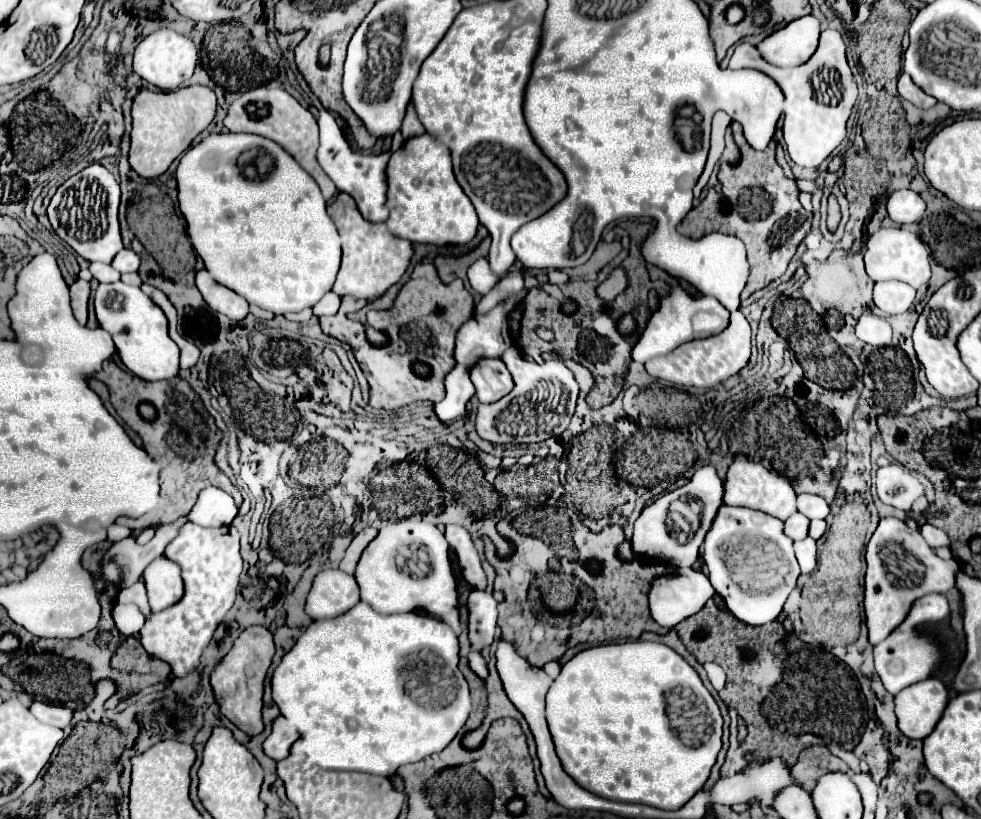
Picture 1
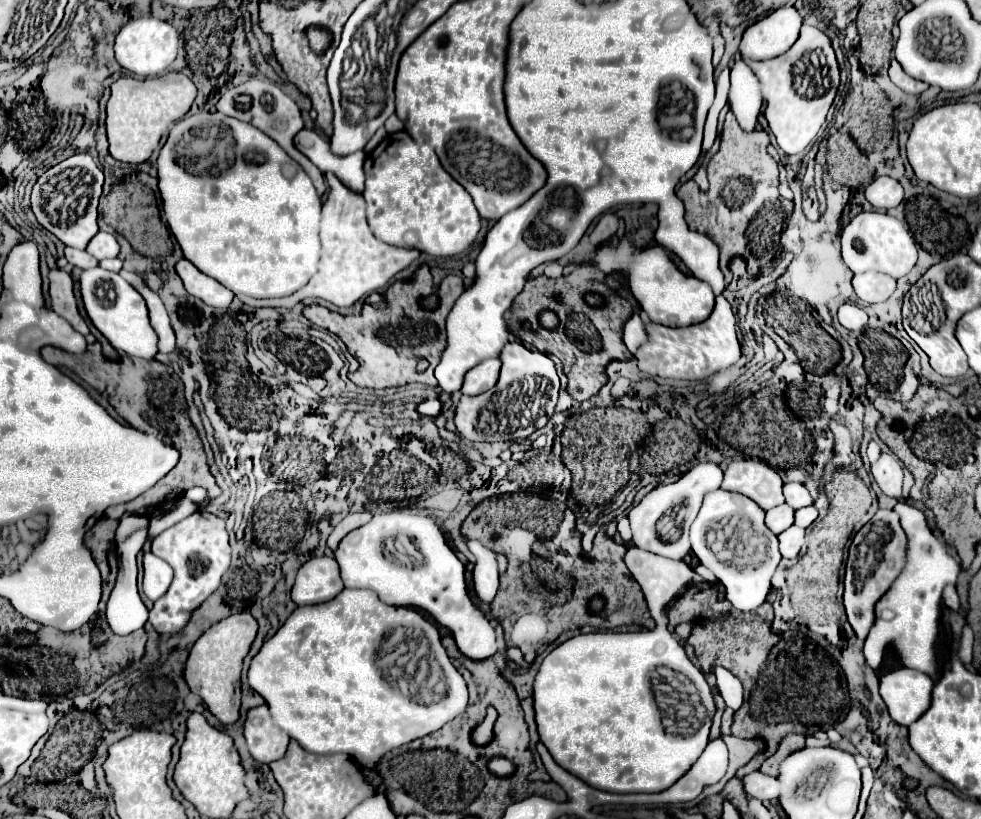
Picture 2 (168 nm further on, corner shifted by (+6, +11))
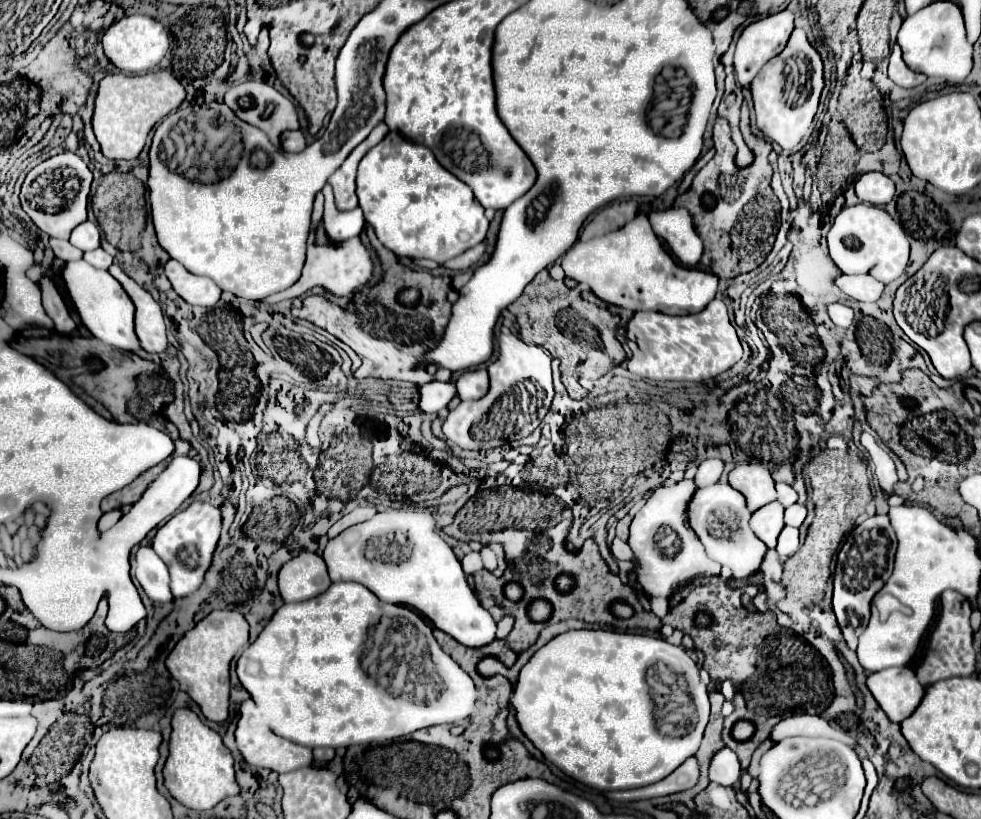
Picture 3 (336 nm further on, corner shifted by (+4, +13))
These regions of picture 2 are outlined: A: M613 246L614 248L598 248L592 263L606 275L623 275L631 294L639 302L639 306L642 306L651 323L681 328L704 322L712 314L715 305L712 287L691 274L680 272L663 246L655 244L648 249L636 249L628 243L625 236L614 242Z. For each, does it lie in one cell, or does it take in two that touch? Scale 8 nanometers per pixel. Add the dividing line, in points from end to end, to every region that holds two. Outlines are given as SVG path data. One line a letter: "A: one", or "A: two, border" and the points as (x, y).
A: one

